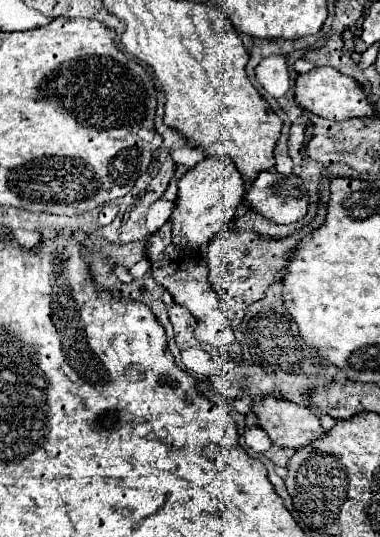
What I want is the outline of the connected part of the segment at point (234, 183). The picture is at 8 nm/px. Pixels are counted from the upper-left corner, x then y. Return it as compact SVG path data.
M206 157L178 181L176 207L170 217L172 243L176 247L196 251L200 245L210 243L220 229L226 229L236 213L238 203L246 193L246 183L232 161L226 157Z

